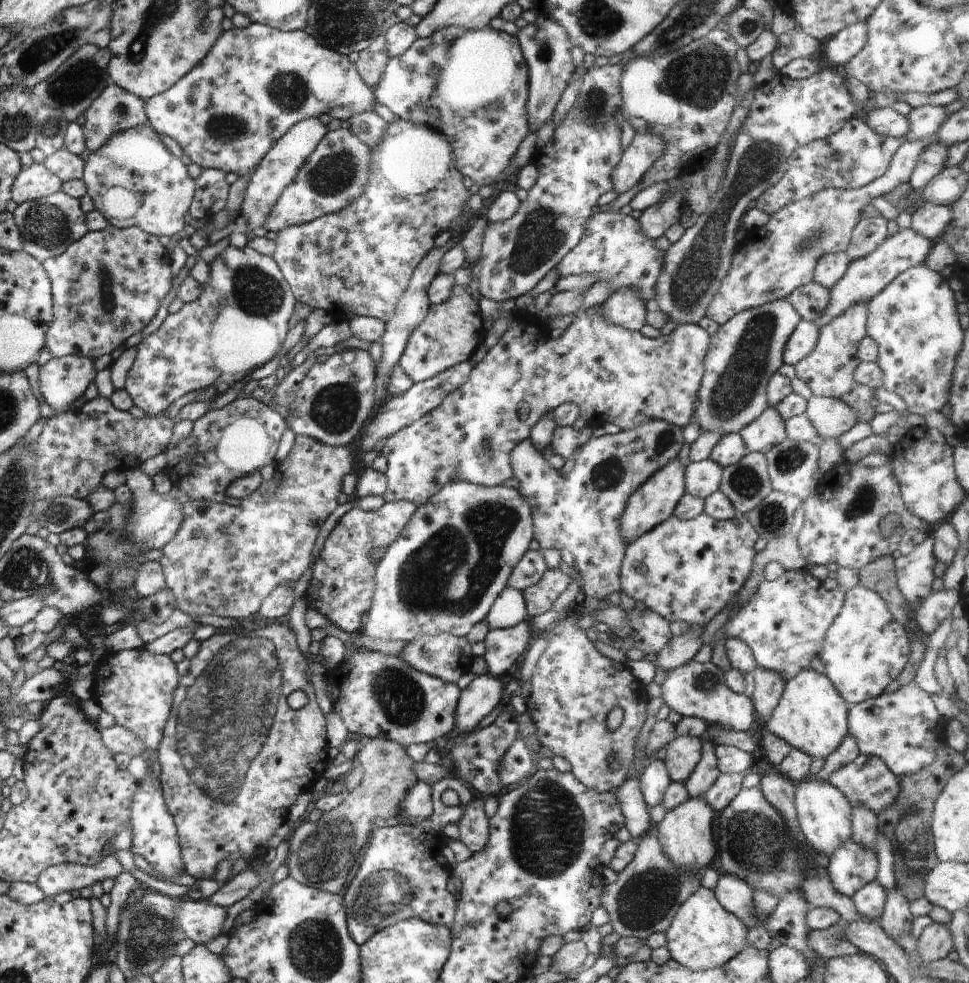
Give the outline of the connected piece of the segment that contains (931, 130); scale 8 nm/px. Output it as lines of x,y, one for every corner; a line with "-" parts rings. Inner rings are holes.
921,106
912,108
908,115
908,134
904,140
924,140
935,136
940,130
940,126
950,118
950,112
945,107
940,106

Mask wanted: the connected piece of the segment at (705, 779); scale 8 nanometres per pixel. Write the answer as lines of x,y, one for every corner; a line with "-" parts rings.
705,738
701,749
701,760
694,768
693,774
686,780
686,791
692,799
705,797
706,792
718,779
718,760
715,756
715,744

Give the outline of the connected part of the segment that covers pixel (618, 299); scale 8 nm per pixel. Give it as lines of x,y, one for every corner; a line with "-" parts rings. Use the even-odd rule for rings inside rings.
624,288
614,291
602,306
603,314
610,322
624,329
640,331
647,324
647,305
636,290

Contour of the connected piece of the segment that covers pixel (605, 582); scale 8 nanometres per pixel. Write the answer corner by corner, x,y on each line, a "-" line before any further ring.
657,419
644,425
638,426
636,429
631,429
630,431
620,431
618,434
614,435
605,435
600,436
600,438
594,438
594,440
589,440
587,443
582,445
579,449
576,459
576,464
574,468
572,468
571,472
564,474
562,471
556,471
551,467
548,460
544,459
542,456
542,452
536,449
528,438
526,441
520,442
510,454
511,457
511,466
514,472
513,477
518,479
520,482
520,488
518,492
526,498
526,502
528,502
528,506
530,506
530,514
532,514
532,522
533,522
533,538
538,541
540,544
541,550
550,550
556,549
561,552
561,550
568,550
572,556
574,557
576,570
582,577
580,587
581,594
588,595
590,599
604,600
606,597
609,597
613,593
618,593
621,591
621,567
623,558
625,556
626,551
626,542
624,542
624,538
622,538
622,530
620,530
620,522
622,522
622,514
624,514
624,510
626,510
626,504
628,502
628,498
642,485
646,480
650,479
650,476
653,476
657,471
660,471
662,468
665,468
672,460
678,457
679,452
683,448
684,438
683,438
683,430
678,426
673,426
668,422
662,421
661,419

